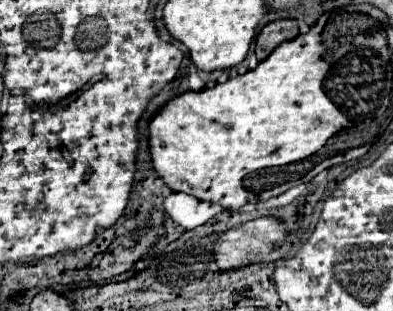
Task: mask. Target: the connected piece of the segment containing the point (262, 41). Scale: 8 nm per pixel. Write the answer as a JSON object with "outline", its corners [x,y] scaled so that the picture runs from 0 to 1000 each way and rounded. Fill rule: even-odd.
{"outline":[[[746,61],[690,68],[654,113],[654,151],[649,151],[654,190],[669,196],[705,145],[715,145],[720,132],[735,132],[735,125],[746,125],[756,113],[761,113],[761,93],[756,93],[756,74]]]}

